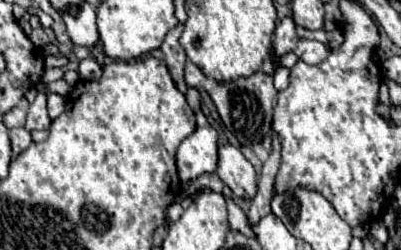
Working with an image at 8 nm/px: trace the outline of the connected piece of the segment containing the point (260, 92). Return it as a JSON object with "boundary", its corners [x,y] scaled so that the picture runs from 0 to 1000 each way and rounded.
{"boundary":[[[479,244],[464,252],[459,276],[459,316],[469,348],[509,348],[509,364],[529,388],[554,492],[599,556],[599,572],[623,580],[623,572],[648,572],[658,540],[668,540],[673,492],[678,492],[678,452],[683,452],[683,404],[688,404],[688,356],[683,356],[683,316],[678,300],[658,284],[638,284],[623,308],[603,308],[574,332],[549,332],[539,316],[514,308]]]}

